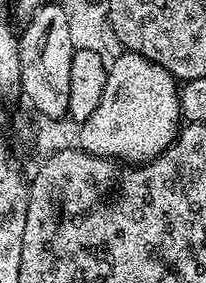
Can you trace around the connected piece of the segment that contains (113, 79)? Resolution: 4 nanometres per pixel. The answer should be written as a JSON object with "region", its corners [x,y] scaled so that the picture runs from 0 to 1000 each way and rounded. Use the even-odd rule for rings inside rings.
{"region":[[[597,177],[529,216],[505,332],[485,332],[485,375],[466,375],[466,392],[393,428],[383,452],[398,456],[379,466],[374,505],[403,537],[485,551],[500,565],[597,565],[587,576],[612,587],[665,587],[757,562],[859,488],[888,435],[869,322],[869,286],[816,247],[796,247],[796,233],[757,233],[757,219],[680,191]]]}

